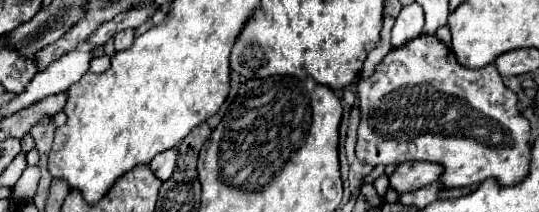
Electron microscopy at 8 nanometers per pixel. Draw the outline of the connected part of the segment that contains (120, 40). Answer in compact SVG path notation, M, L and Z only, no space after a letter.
M127 29L127 31L119 31L113 39L115 39L115 49L119 51L119 49L127 49L127 47L131 47L135 35L133 35L131 29Z

